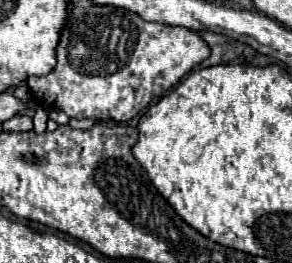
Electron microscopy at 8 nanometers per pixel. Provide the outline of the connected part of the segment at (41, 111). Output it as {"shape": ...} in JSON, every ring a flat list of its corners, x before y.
{"shape":[[38,105,36,108,36,114,34,114,34,118,32,118,32,122,34,122,34,132,36,134,42,134,42,132,46,132,46,122,48,122,48,110,41,105]]}

